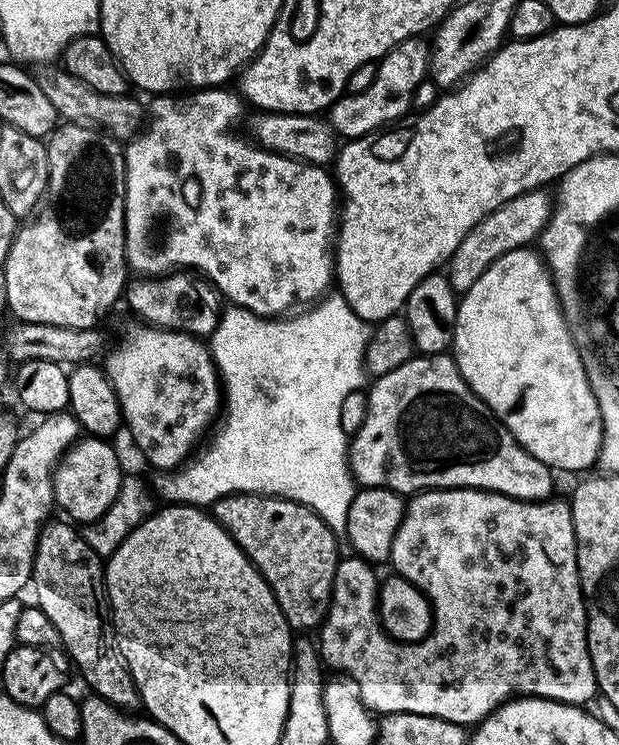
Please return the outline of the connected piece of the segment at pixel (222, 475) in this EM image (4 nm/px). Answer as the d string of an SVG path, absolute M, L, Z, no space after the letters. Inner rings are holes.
M339 294L325 295L319 302L305 307L295 314L285 315L283 318L259 316L250 310L235 306L225 307L220 313L218 326L212 331L210 347L212 349L212 360L216 364L217 372L220 373L222 392L226 397L226 411L219 421L218 427L211 433L210 439L191 459L175 470L164 470L157 475L160 477L157 478L156 482L154 481L155 495L161 501L164 499L164 502L169 505L191 504L203 509L207 509L216 500L221 500L224 496L236 496L240 492L246 492L254 496L280 496L283 500L293 500L299 504L306 505L307 508L311 508L313 512L316 512L324 519L326 526L330 526L330 530L336 535L337 541L347 541L346 514L350 514L350 502L356 497L358 485L348 462L350 438L342 430L342 401L346 399L346 394L361 391L365 387L364 355L366 354L369 335L369 321L363 320L358 314L354 314L354 310L346 302L346 298Z

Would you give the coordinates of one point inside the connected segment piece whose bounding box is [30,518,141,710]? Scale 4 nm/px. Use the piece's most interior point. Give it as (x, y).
(68, 575)

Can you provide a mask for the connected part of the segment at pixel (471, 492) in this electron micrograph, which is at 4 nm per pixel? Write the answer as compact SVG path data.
M433 488L429 491L413 495L407 501L404 510L404 521L400 523L400 529L396 531L396 537L392 543L392 555L390 557L390 564L393 564L395 575L406 578L416 588L424 593L425 598L432 606L432 630L429 632L425 640L421 640L419 644L405 646L398 640L392 639L391 636L385 632L383 626L380 624L380 586L381 581L376 580L377 569L369 564L367 560L360 559L355 554L348 554L341 559L340 563L336 565L336 573L334 574L334 586L332 587L332 601L328 607L328 616L320 627L320 640L318 639L318 651L321 659L325 662L327 667L331 666L336 669L337 673L348 676L348 678L356 683L360 691L362 702L376 714L387 714L389 712L409 712L410 714L426 714L434 718L442 718L449 720L455 724L463 724L465 726L479 725L481 720L485 720L493 710L505 704L507 700L518 696L537 696L538 698L546 698L547 700L557 700L563 704L579 704L581 706L587 705L587 700L591 701L597 695L598 689L596 687L596 675L592 669L590 662L590 654L588 653L588 630L586 627L586 617L584 615L584 595L580 589L580 575L578 574L578 558L576 557L576 539L574 538L574 522L572 521L572 506L567 499L556 500L557 498L549 498L546 500L515 500L509 496L503 496L497 492L484 492L481 488Z

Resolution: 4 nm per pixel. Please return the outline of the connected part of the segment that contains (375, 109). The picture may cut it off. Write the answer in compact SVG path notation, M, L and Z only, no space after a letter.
M420 36L403 40L376 64L374 82L370 82L366 90L339 96L326 112L326 119L336 131L337 137L365 136L371 132L381 131L385 126L399 120L401 116L409 115L414 90L418 90L418 86L428 76L429 47L429 41Z

